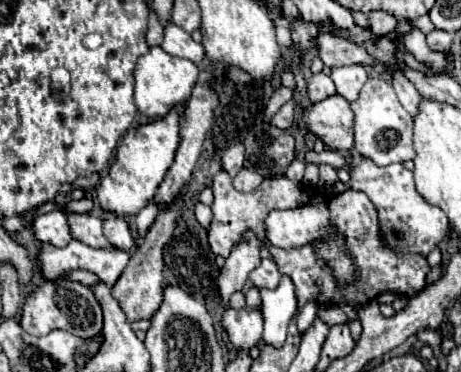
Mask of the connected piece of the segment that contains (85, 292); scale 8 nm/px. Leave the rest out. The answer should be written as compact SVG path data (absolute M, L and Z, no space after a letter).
M44 281L26 297L20 325L30 335L46 335L54 329L64 329L82 339L90 339L102 331L102 309L94 293L82 283L70 281L70 285L64 285L62 281Z

